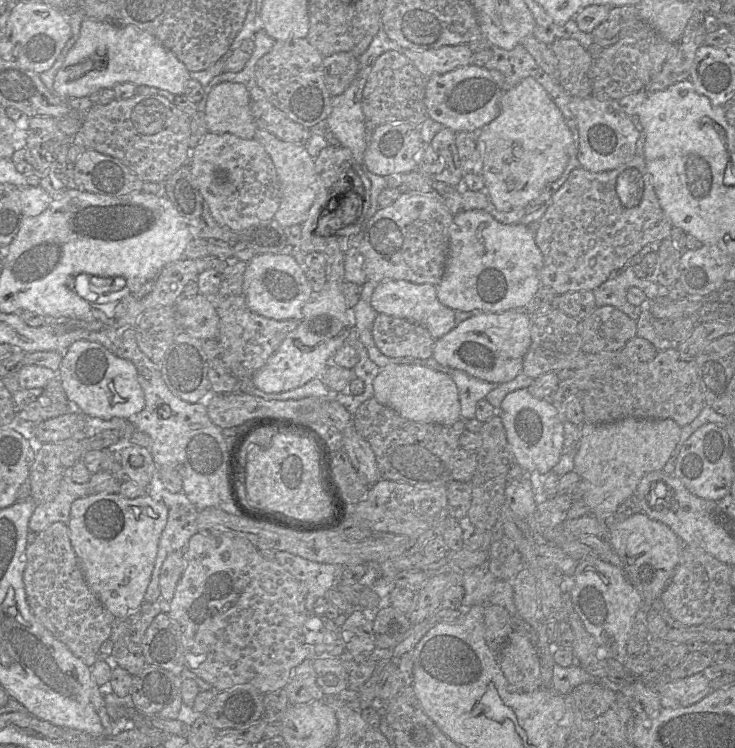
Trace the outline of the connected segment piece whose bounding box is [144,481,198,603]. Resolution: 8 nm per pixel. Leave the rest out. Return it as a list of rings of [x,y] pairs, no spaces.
[[[156,481],[144,487],[154,500],[162,500],[168,510],[166,525],[161,533],[151,579],[144,595],[144,602],[154,603],[160,596],[159,574],[166,557],[183,550],[188,540],[198,532],[198,509],[183,492],[171,493]]]

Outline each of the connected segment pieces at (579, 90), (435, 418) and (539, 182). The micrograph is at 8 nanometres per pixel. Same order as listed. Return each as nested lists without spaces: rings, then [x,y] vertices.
[[[557,39],[550,45],[558,60],[557,82],[571,96],[591,95],[590,69],[594,60],[575,39]]]
[[[388,365],[373,381],[373,397],[400,416],[419,423],[452,425],[461,419],[458,389],[446,374],[419,365]]]
[[[526,77],[507,90],[500,102],[498,116],[479,131],[479,151],[483,159],[485,191],[497,210],[508,212],[525,207],[536,199],[547,185],[556,181],[570,158],[572,133],[545,88],[534,78]]]

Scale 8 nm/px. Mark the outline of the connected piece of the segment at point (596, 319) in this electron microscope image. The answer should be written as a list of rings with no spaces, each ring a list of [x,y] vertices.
[[[613,306],[597,307],[580,321],[583,353],[615,352],[637,333],[636,321]]]

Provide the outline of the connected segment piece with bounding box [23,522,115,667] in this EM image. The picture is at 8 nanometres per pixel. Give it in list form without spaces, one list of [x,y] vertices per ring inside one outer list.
[[[55,522],[37,533],[35,540],[25,550],[23,582],[27,602],[36,619],[88,667],[98,660],[101,645],[110,637],[114,616],[103,606],[87,585],[79,560],[71,545],[67,524]]]

